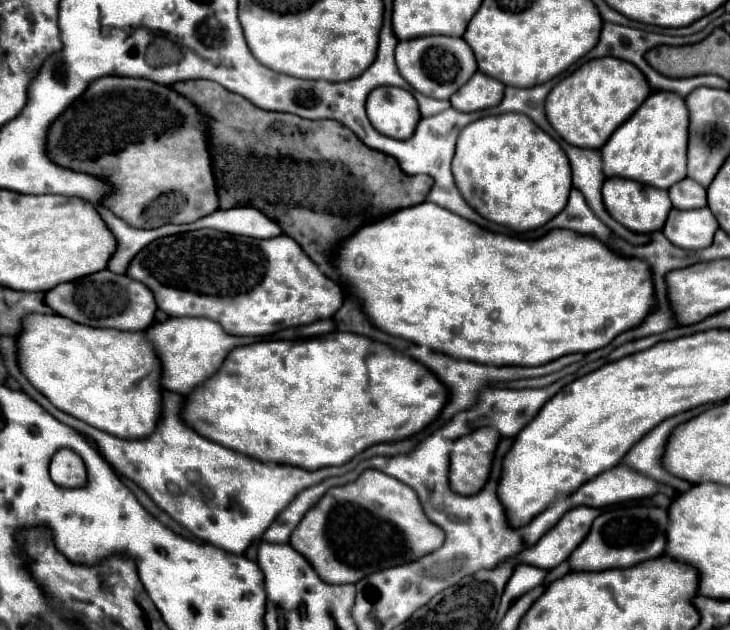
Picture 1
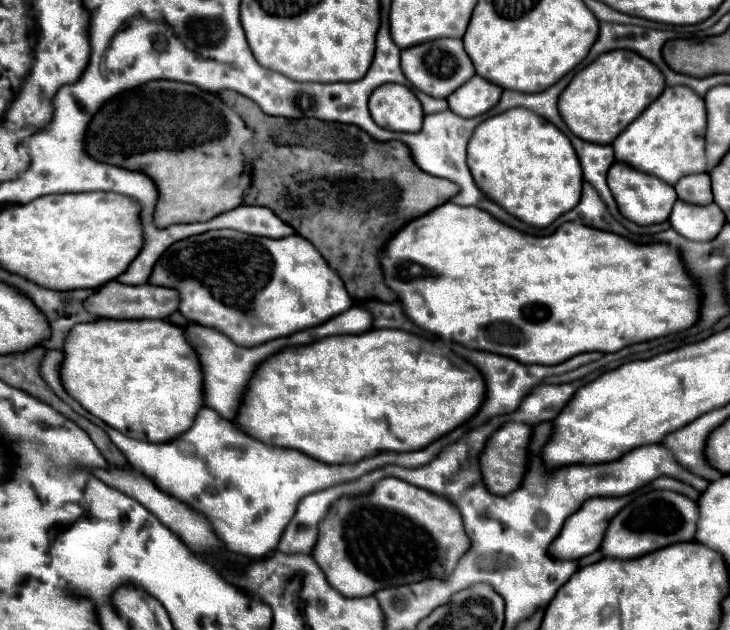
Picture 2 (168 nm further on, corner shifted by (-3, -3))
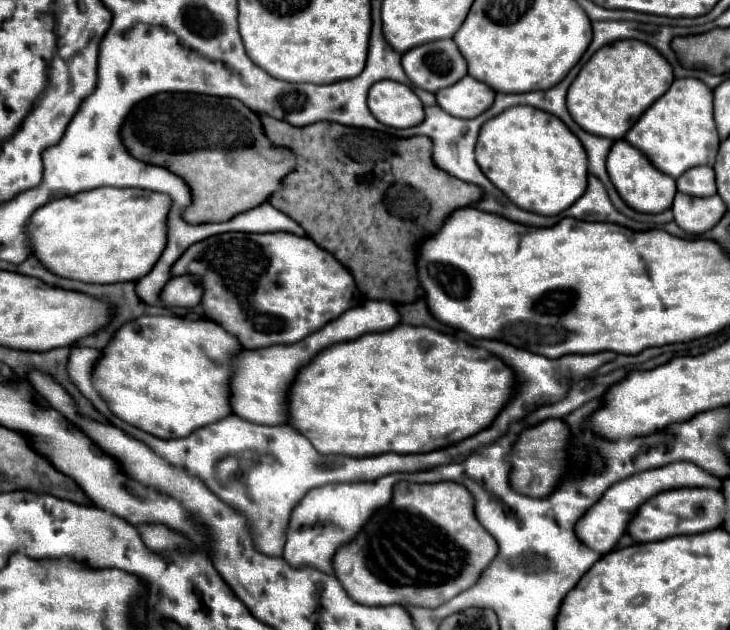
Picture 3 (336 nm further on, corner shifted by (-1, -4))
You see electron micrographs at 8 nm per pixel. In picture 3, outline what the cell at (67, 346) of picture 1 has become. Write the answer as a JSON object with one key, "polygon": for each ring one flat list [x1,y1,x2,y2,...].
{"polygon":[[171,313,138,317,136,321,122,325,104,347,98,363,92,369,92,385,106,401,108,409,128,425,134,425,160,439,186,437,192,433,192,429,230,415,230,359,238,349,242,349,242,345,207,318,190,321,187,317]]}

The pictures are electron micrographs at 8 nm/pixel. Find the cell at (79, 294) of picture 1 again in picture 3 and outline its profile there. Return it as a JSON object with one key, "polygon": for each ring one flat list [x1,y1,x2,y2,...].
{"polygon":[[174,277,160,291,160,301,166,307,196,307,200,303,200,285,194,277]]}

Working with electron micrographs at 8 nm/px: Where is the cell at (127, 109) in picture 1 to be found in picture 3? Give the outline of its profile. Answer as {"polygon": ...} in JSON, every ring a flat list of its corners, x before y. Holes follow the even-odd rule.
{"polygon":[[158,93,134,105,134,111,126,117,122,131,122,145,126,151,144,163,162,165,164,169,176,173,192,191,192,203,184,209,182,219,186,223,218,223,228,221,234,215,258,207,266,201,278,187,284,175,292,171,294,159,288,149,274,149,270,141,264,137,264,129,260,119,252,109,248,109,238,99,228,97,210,97,196,93],[260,137,260,151,268,149,268,153,256,153,256,143]]}

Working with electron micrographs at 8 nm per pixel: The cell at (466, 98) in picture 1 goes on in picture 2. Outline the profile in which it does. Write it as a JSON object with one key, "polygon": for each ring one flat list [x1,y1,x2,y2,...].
{"polygon":[[472,76,466,84,462,84,462,88,454,90,454,94,450,94,446,100,450,110,456,112,458,116,474,118,494,108,500,96,502,96,500,86,490,84,488,80,482,80,480,76]]}

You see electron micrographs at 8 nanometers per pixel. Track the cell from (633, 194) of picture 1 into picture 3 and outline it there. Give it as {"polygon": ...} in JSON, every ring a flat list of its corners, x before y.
{"polygon":[[624,139,616,141,610,149,608,175,618,195,634,211,662,213,672,207,674,195,676,195,676,183,672,181,672,177,664,177,664,173,656,173,656,169,652,169,652,165,648,165,648,161,644,161,644,157,640,157,640,153,636,153,636,149,632,149,632,145,628,145]]}

